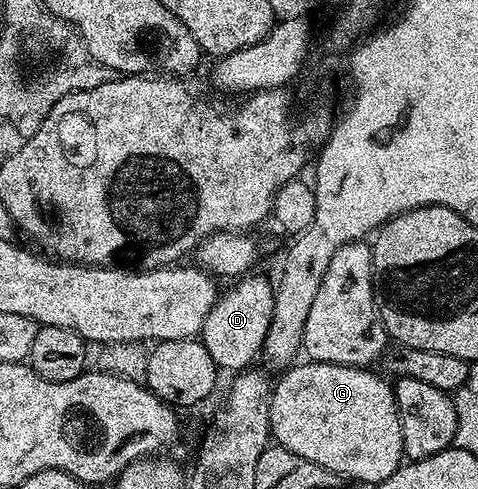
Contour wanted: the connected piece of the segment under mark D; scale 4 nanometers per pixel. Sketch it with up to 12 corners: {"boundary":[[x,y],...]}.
{"boundary":[[239,277],[199,339],[217,369],[247,369],[274,314],[271,279]]}

